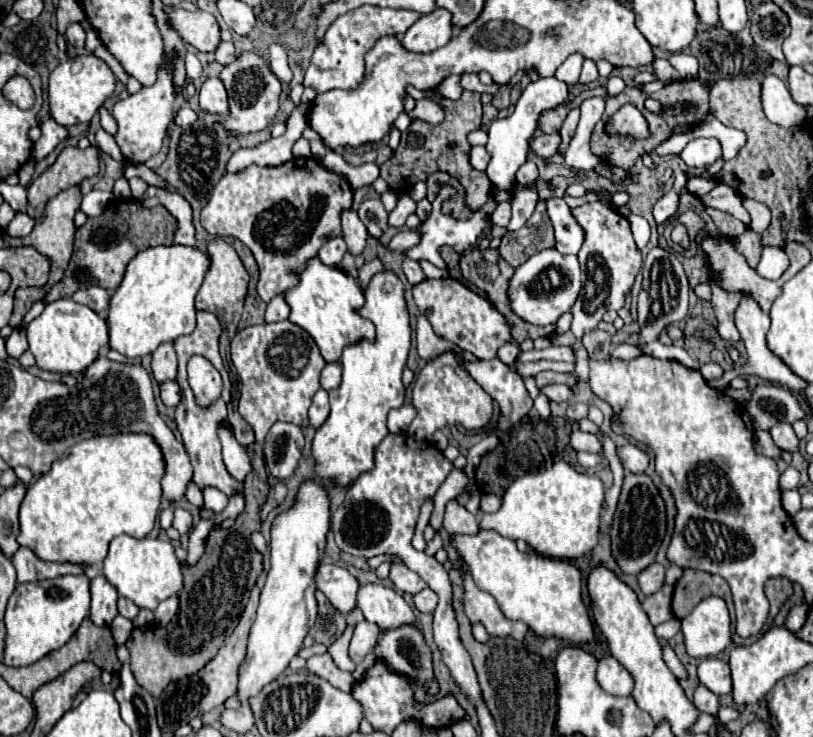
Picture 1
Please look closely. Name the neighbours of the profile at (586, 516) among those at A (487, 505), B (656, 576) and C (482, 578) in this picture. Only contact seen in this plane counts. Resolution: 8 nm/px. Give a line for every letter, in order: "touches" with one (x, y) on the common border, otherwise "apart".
A: touches (497, 510)
B: apart
C: touches (549, 556)

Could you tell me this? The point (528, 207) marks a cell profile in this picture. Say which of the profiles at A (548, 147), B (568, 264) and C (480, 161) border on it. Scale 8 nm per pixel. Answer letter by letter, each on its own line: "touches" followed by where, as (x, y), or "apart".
A: apart
B: apart
C: apart

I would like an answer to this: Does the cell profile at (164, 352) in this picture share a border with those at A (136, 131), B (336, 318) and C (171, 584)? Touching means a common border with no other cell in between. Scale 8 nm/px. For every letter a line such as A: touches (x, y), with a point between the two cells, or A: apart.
A: apart
B: apart
C: apart

